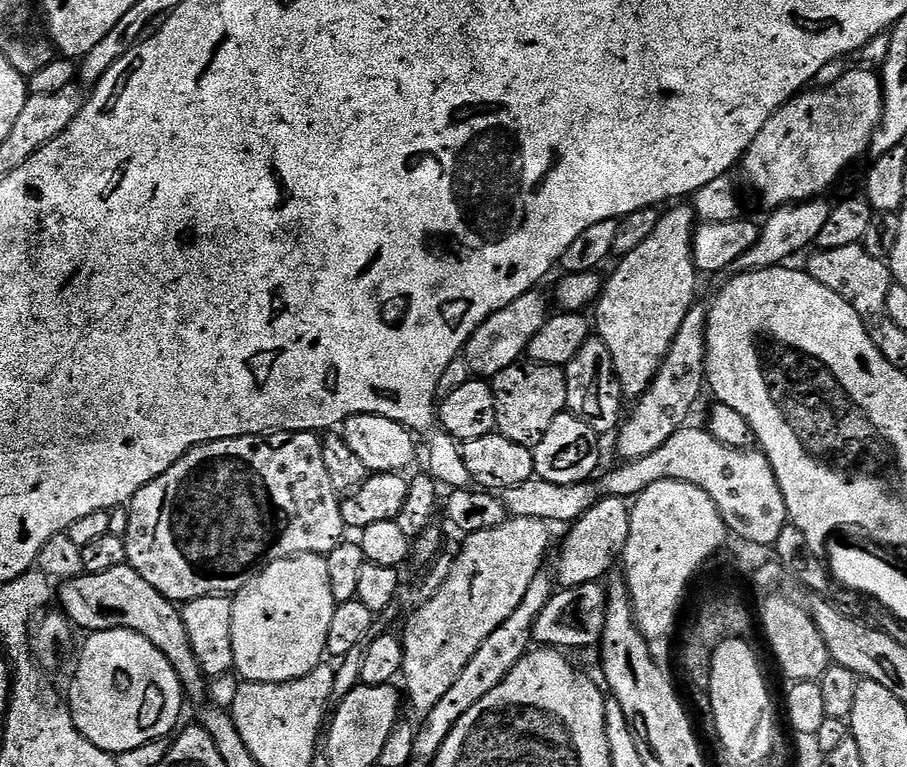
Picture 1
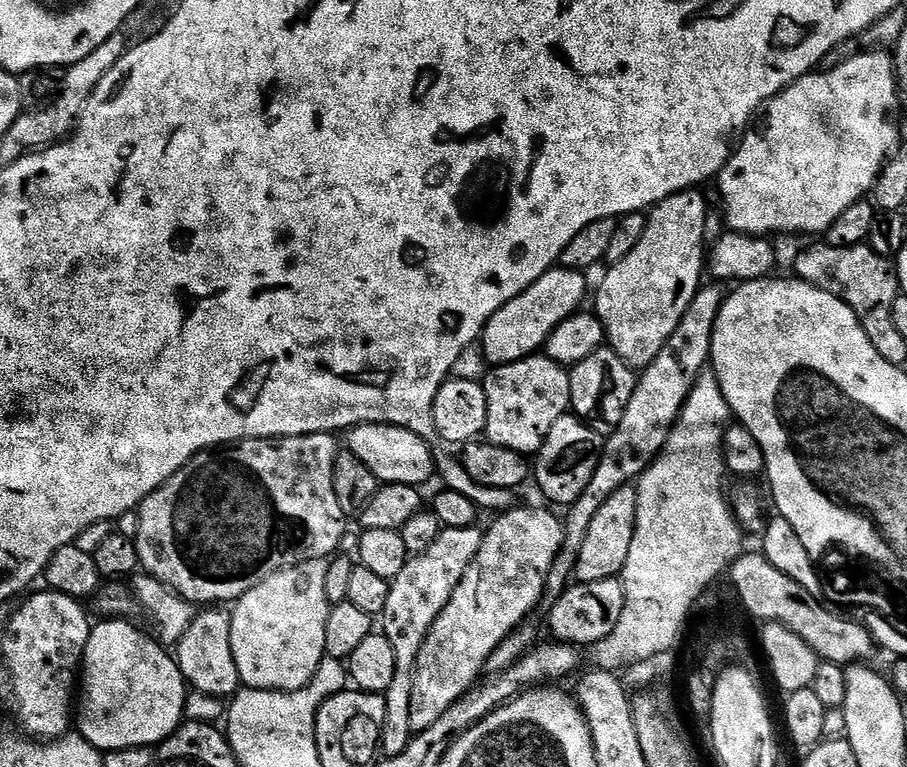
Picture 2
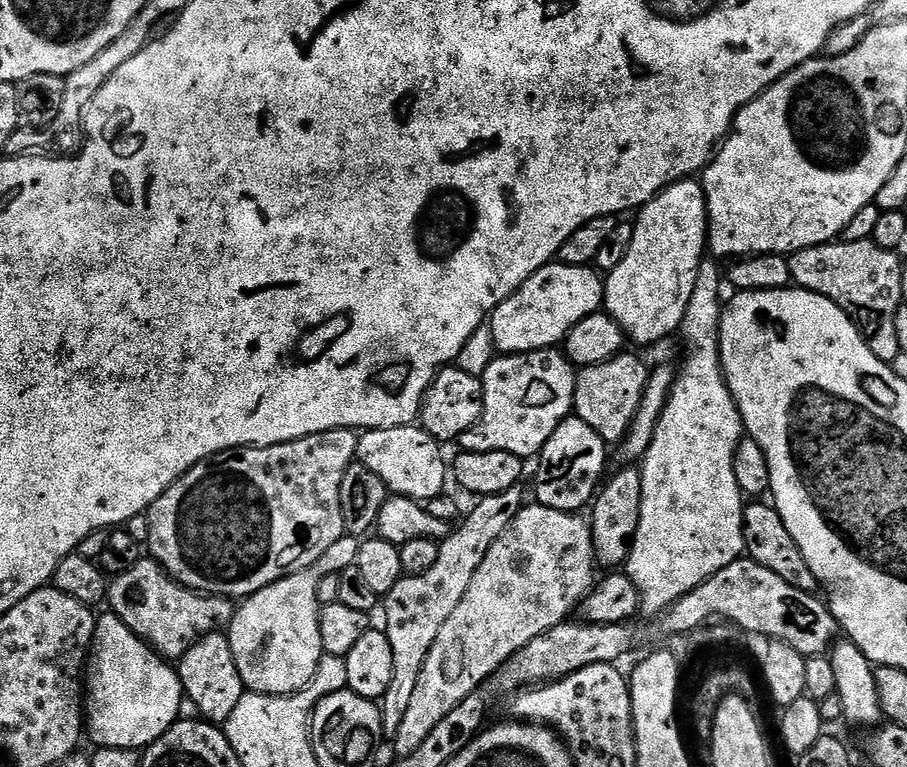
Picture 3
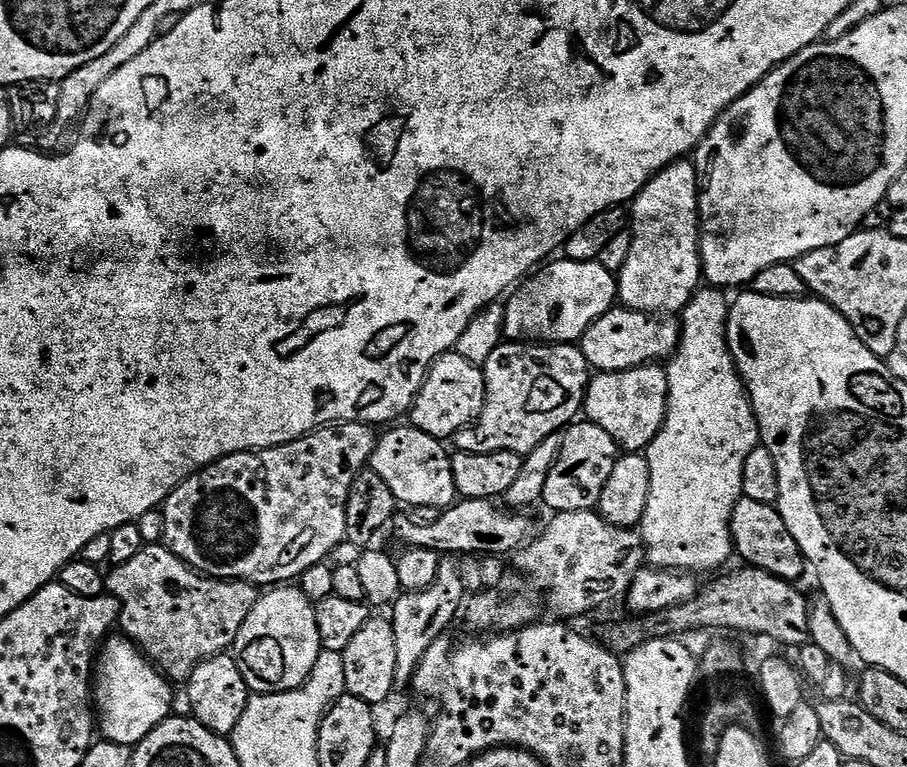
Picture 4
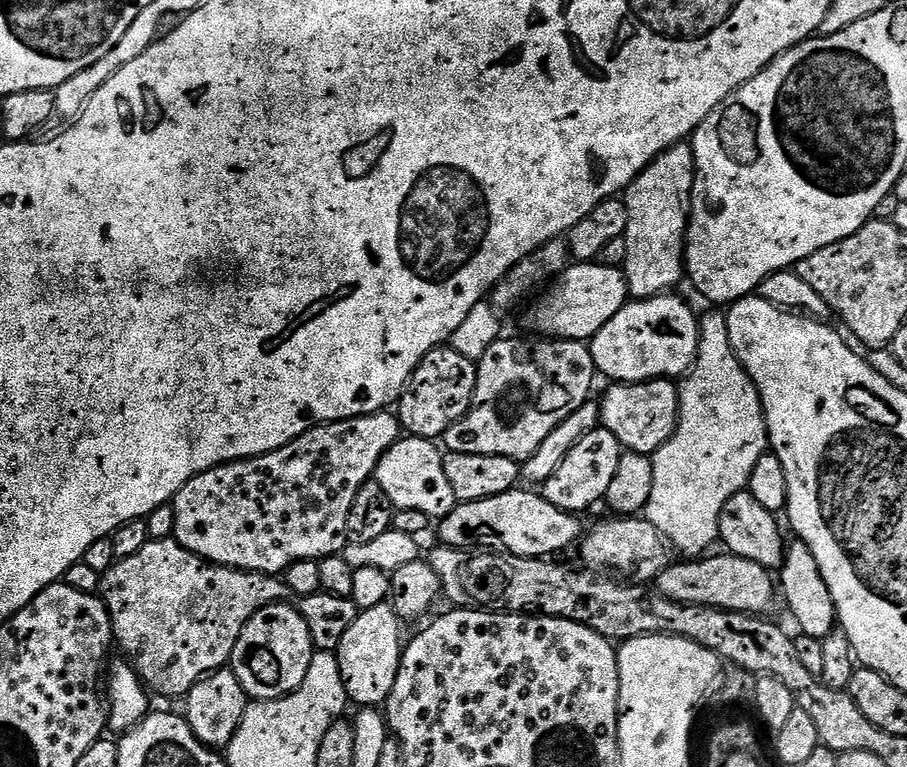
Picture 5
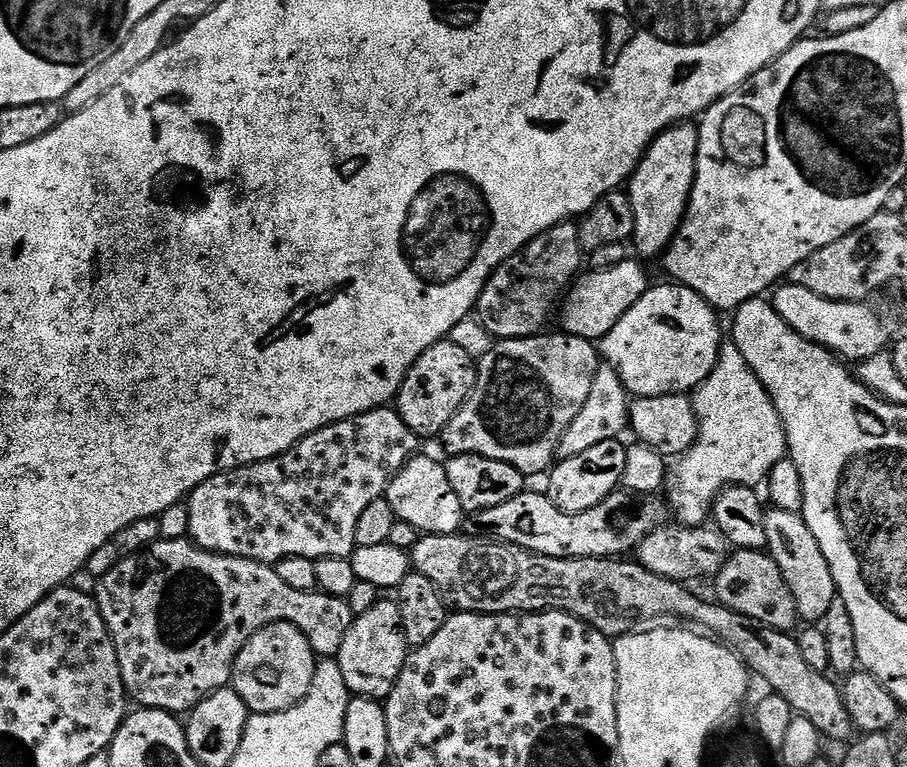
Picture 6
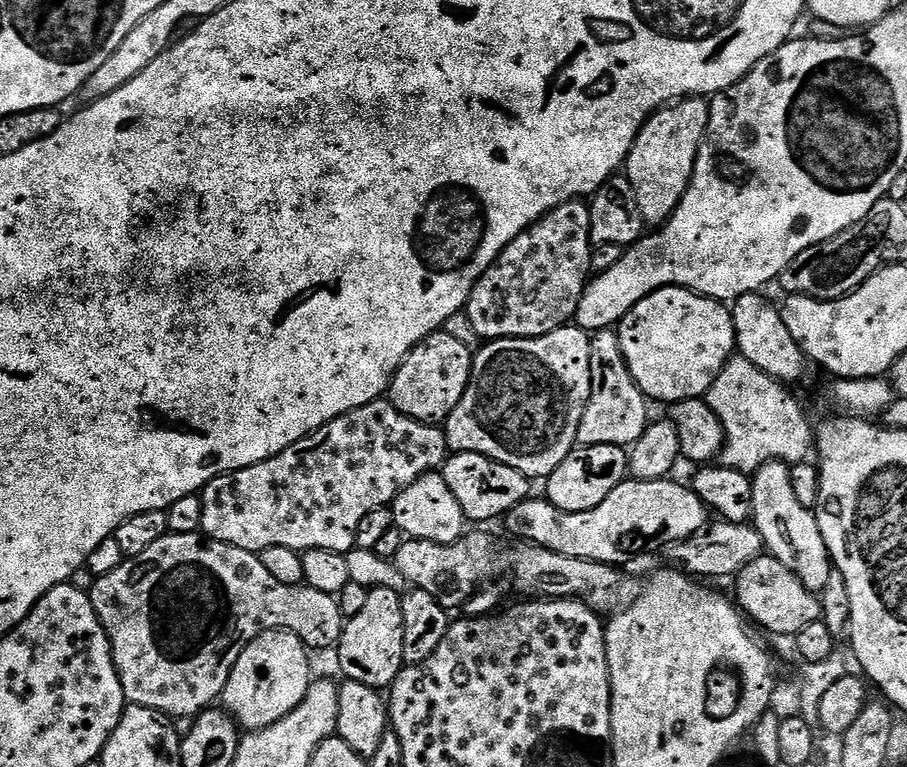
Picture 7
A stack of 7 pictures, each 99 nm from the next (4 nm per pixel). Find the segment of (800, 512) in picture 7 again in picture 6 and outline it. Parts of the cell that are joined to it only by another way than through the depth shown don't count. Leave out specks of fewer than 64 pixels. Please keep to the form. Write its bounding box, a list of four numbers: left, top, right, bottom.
[764,506,838,622]

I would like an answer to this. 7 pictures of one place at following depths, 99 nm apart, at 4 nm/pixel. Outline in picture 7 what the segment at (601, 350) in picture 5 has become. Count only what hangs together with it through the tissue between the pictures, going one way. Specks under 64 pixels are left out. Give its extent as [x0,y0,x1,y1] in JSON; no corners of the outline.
[618,288,737,406]

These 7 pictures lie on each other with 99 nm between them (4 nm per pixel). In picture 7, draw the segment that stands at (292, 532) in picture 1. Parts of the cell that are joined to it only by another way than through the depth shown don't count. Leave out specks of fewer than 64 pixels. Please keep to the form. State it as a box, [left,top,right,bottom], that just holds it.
[200,398,449,554]

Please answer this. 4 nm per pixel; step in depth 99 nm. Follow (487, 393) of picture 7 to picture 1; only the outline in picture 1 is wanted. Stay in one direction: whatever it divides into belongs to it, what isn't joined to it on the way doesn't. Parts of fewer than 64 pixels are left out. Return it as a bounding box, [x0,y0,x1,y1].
[490,362,568,448]

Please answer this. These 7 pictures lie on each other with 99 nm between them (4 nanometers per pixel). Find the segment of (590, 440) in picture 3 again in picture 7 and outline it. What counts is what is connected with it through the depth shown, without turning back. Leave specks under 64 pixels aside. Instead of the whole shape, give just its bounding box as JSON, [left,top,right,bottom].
[546,443,629,512]

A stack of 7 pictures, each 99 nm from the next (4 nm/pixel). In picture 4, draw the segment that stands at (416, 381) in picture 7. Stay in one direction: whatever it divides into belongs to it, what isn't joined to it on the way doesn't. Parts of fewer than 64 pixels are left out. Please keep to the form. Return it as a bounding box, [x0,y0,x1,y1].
[410,350,486,442]

